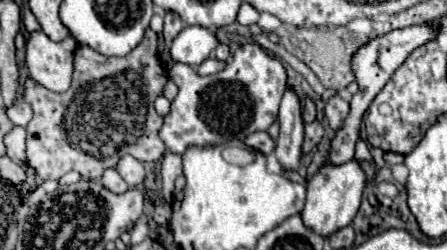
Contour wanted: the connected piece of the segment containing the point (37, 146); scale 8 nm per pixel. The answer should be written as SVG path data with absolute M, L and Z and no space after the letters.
M152 29L146 31L146 35L140 41L140 45L132 53L128 53L126 57L104 57L102 53L96 53L88 45L80 45L76 49L76 53L74 53L74 79L72 79L72 85L70 85L68 91L64 91L64 93L52 93L50 89L44 89L40 83L36 83L32 79L26 79L26 83L24 83L24 101L30 103L30 107L34 111L32 121L26 125L26 133L28 133L28 137L26 137L26 161L28 161L28 167L32 167L36 171L36 175L40 179L44 179L44 181L46 179L60 179L64 173L68 173L72 169L78 171L84 179L100 179L102 171L108 169L108 167L116 167L116 163L118 163L118 159L122 155L132 155L132 157L136 157L142 163L144 161L150 161L150 163L160 161L162 155L164 155L164 151L166 151L166 145L158 137L158 129L162 127L162 117L154 111L154 99L158 95L162 95L162 89L164 89L166 81L168 81L168 75L166 75L166 69L162 67L162 63L158 59L158 41L156 41L156 33Z

